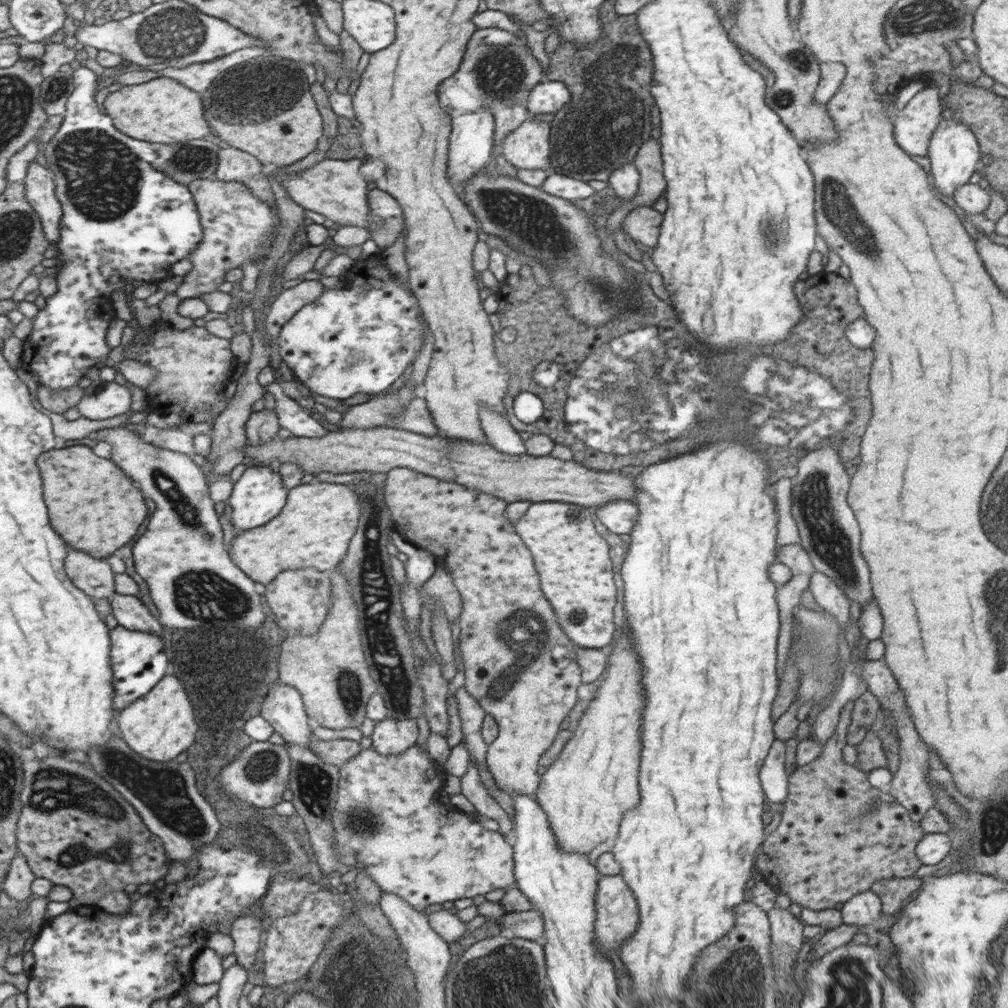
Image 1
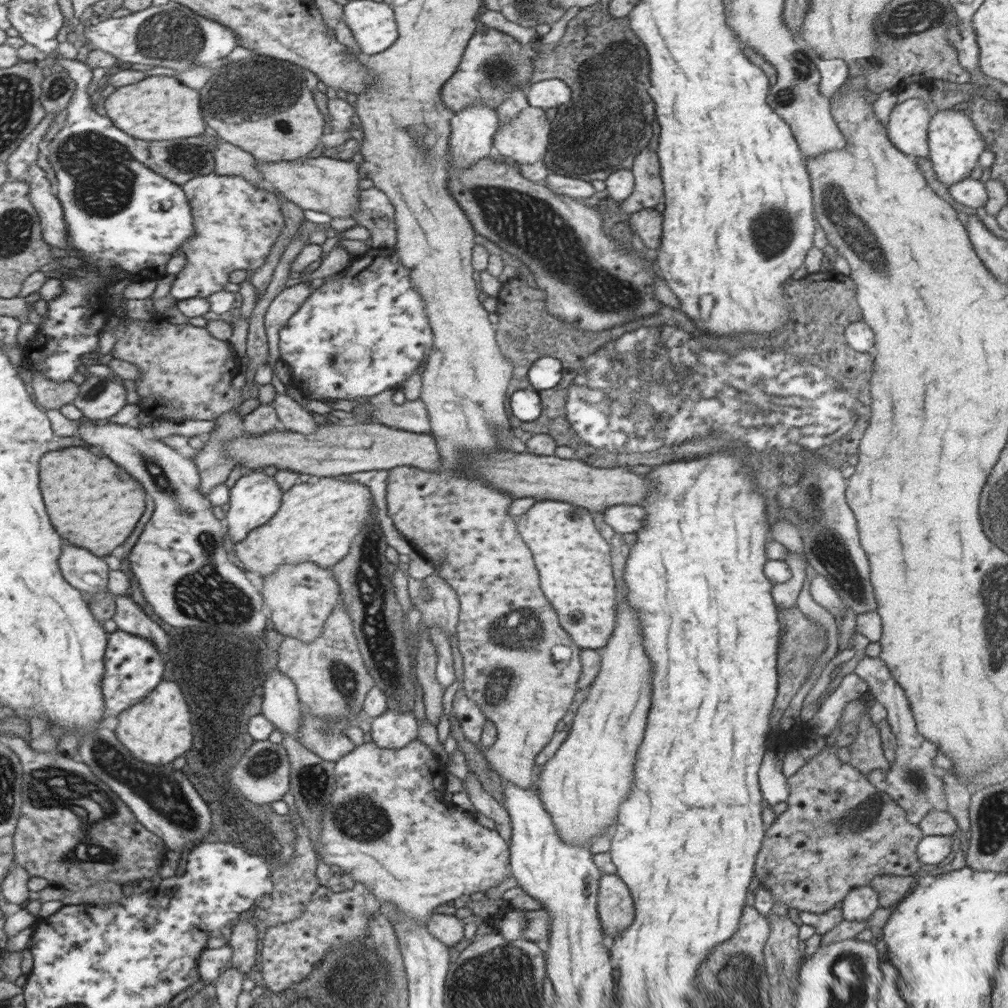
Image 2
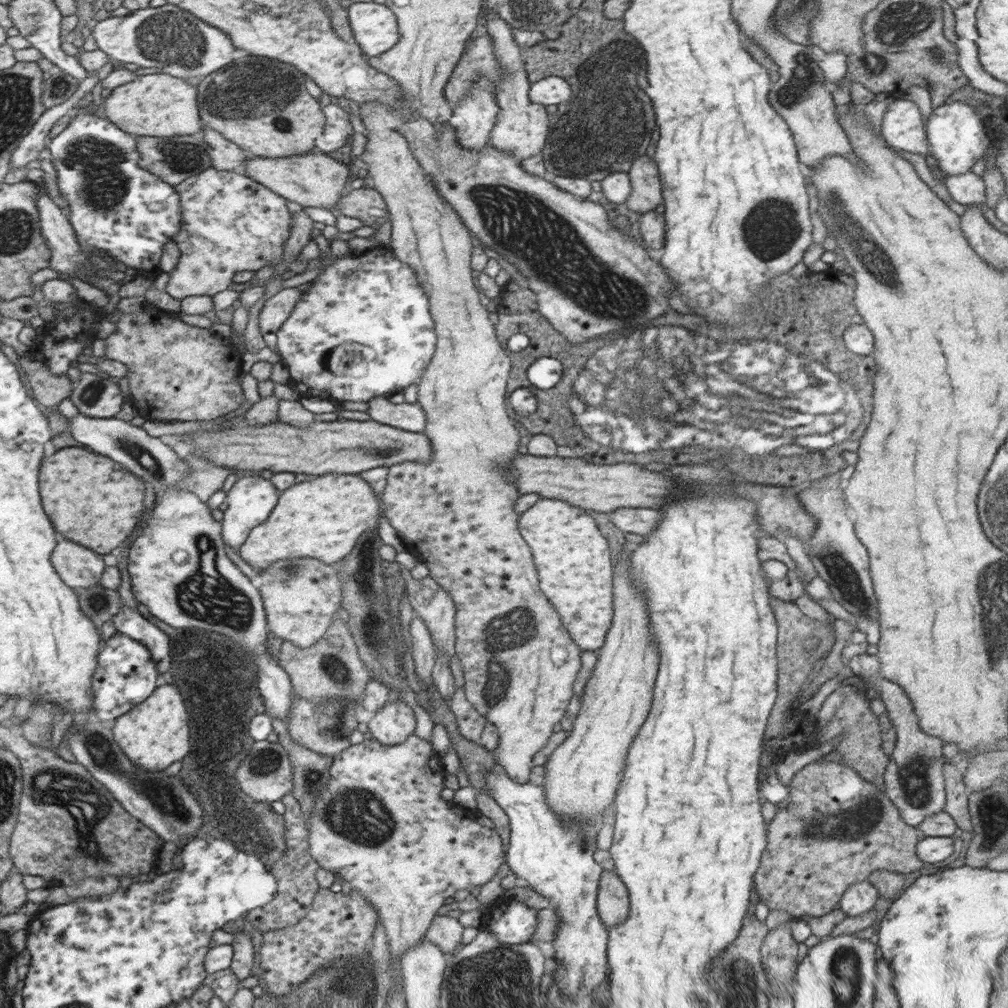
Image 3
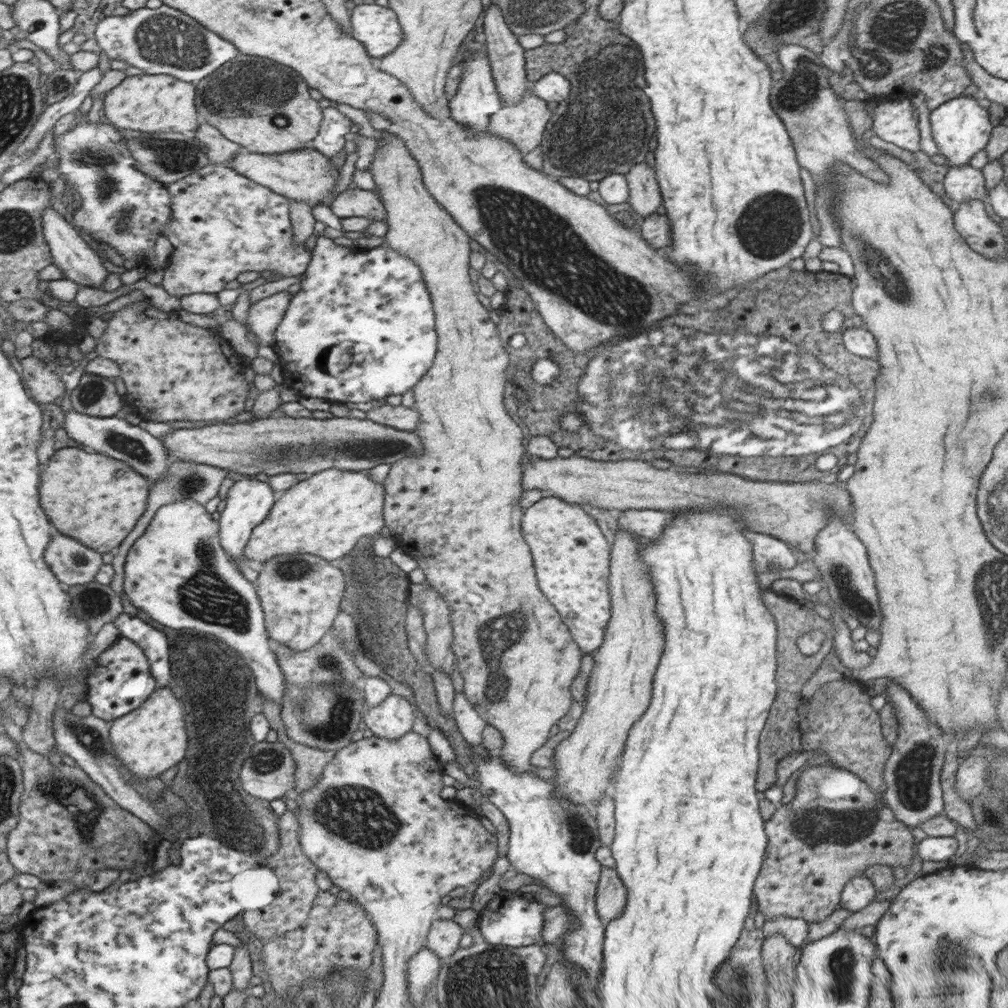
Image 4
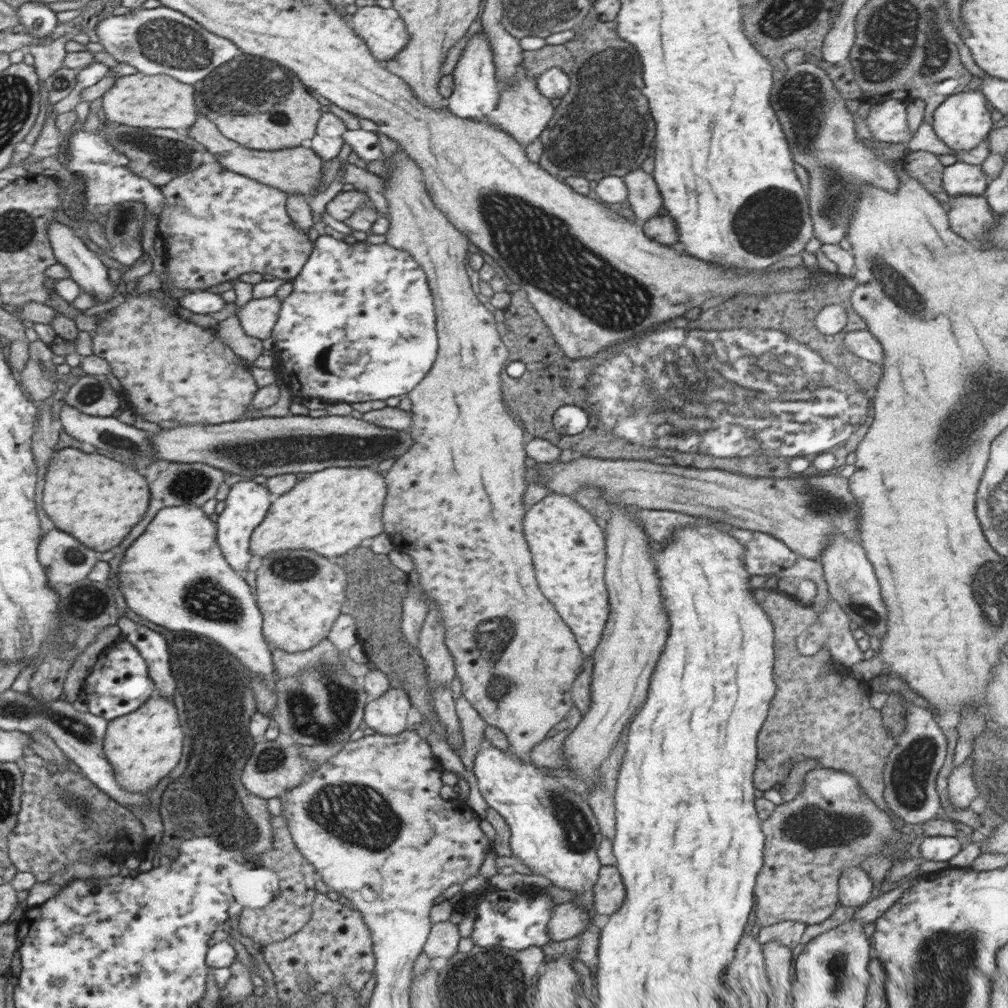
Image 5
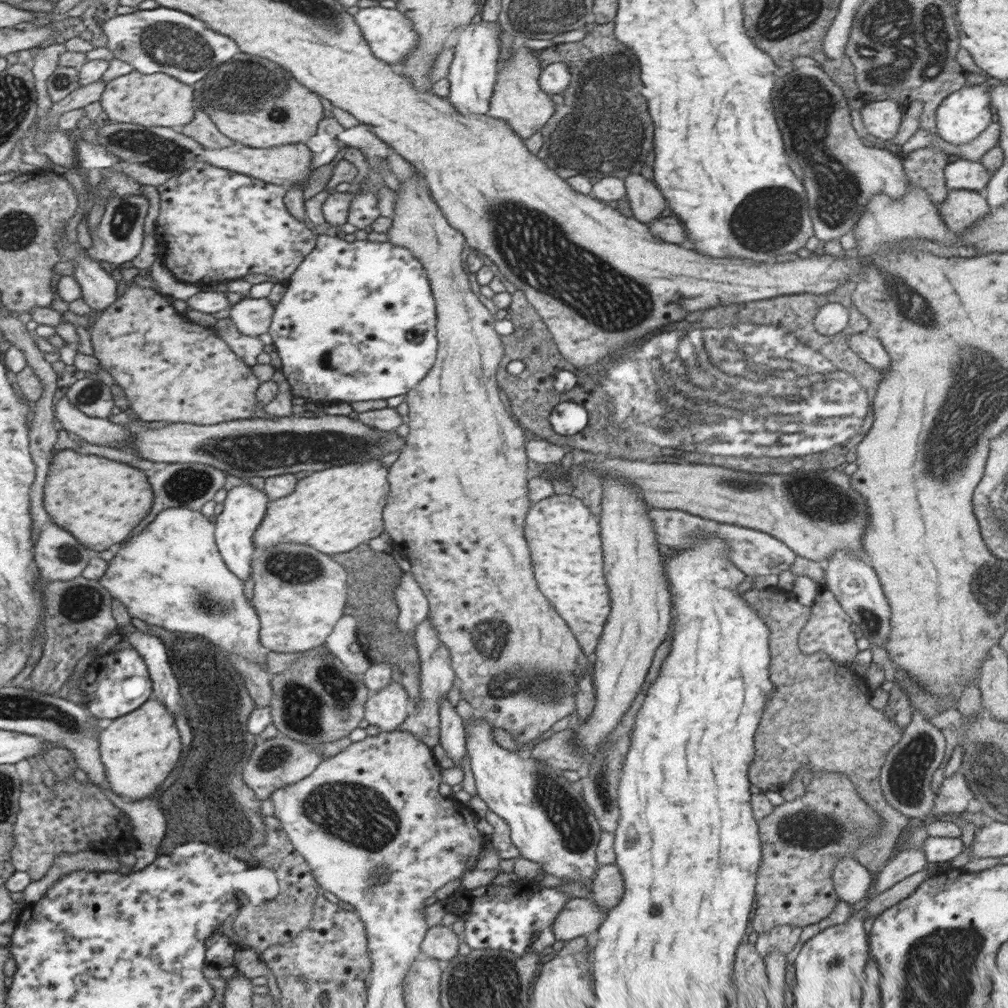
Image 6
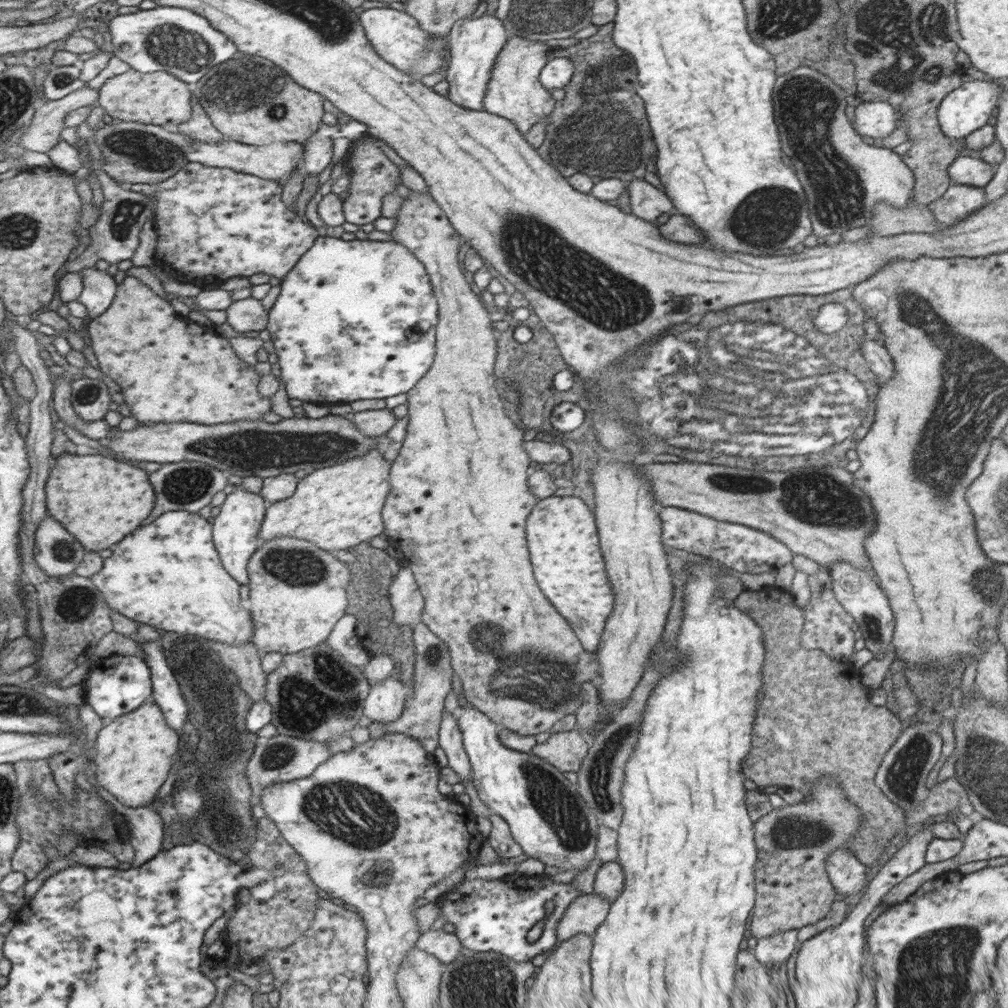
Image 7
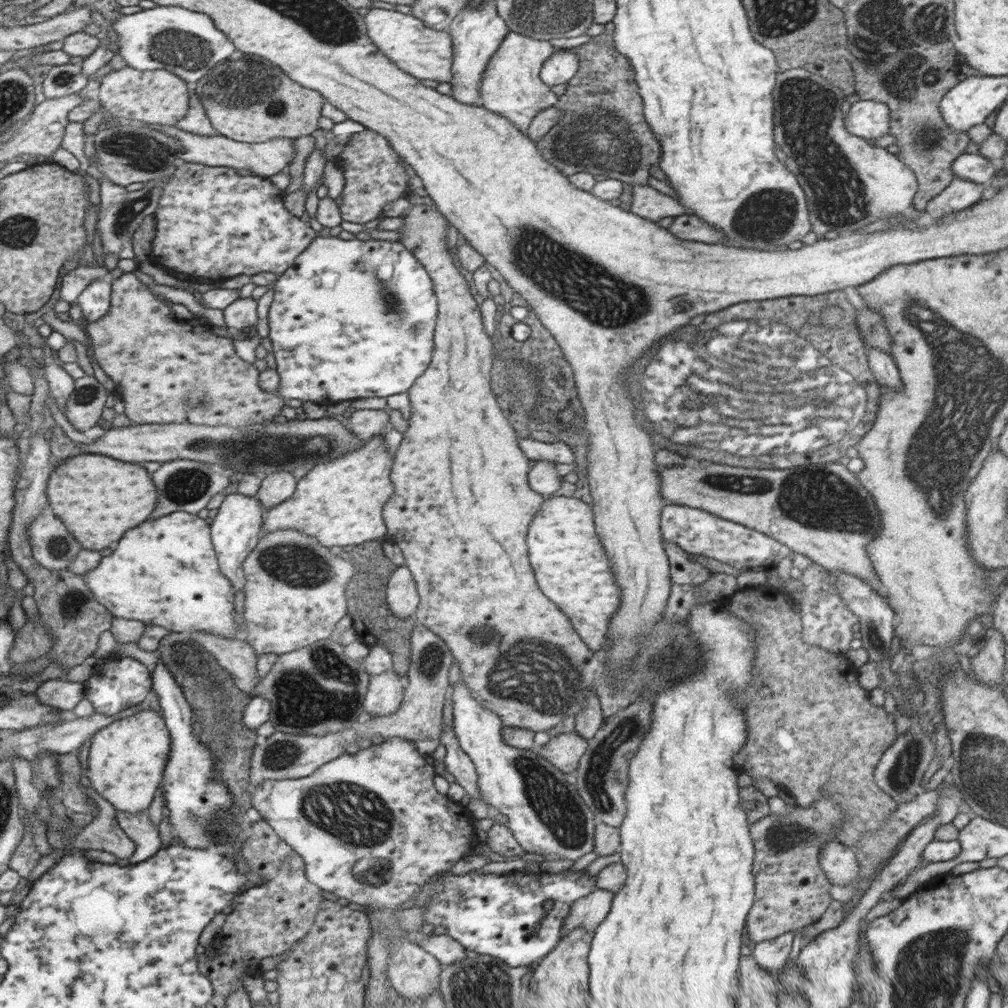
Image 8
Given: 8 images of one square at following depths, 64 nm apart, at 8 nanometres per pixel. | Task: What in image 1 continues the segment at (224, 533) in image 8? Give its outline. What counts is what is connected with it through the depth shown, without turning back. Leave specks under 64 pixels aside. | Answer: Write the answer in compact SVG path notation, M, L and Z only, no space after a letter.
M249 466L240 479L234 483L230 498L226 501L232 507L230 520L235 531L243 533L245 530L255 529L276 518L287 501L288 489L284 488L283 480L278 472L272 472L267 466Z

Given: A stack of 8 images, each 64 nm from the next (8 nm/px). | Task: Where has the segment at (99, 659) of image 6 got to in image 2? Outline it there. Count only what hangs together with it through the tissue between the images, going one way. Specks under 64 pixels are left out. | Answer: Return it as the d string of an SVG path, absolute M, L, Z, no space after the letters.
M117 629L110 633L104 655L105 673L102 690L105 698L103 718L118 716L123 710L148 696L163 679L163 656L151 640Z

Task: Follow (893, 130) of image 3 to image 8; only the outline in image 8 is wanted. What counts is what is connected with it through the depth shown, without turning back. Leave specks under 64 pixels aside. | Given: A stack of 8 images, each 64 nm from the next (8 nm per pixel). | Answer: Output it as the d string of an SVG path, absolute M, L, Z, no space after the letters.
M861 99L852 104L845 117L844 128L862 138L877 139L890 131L891 110L886 103Z

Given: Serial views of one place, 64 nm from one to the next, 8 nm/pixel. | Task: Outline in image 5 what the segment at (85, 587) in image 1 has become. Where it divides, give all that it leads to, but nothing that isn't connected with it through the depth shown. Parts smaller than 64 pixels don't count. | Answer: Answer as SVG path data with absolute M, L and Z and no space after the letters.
M52 530L44 536L38 559L51 584L72 584L87 578L100 560L100 554L84 548L70 534Z

